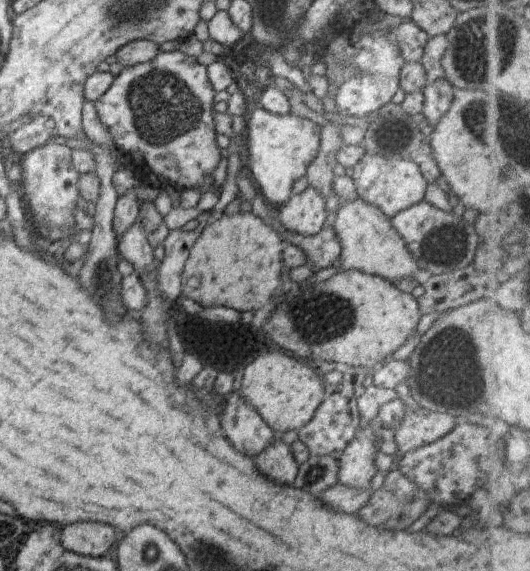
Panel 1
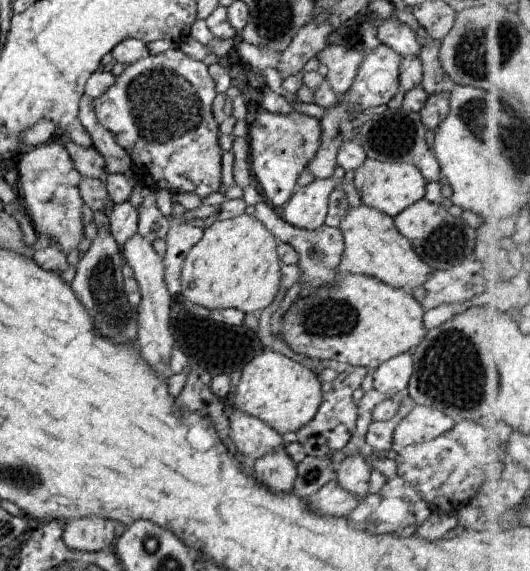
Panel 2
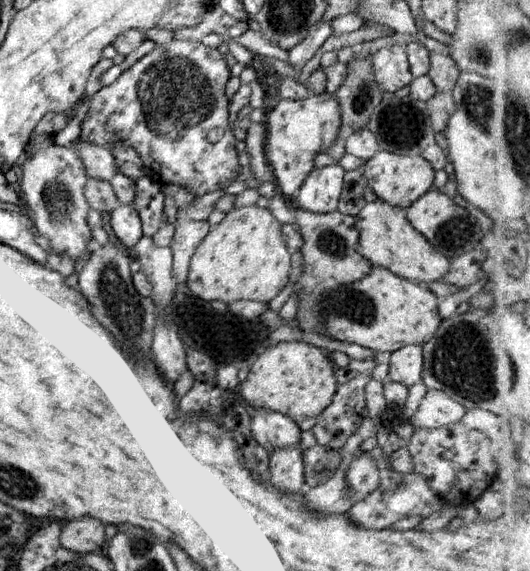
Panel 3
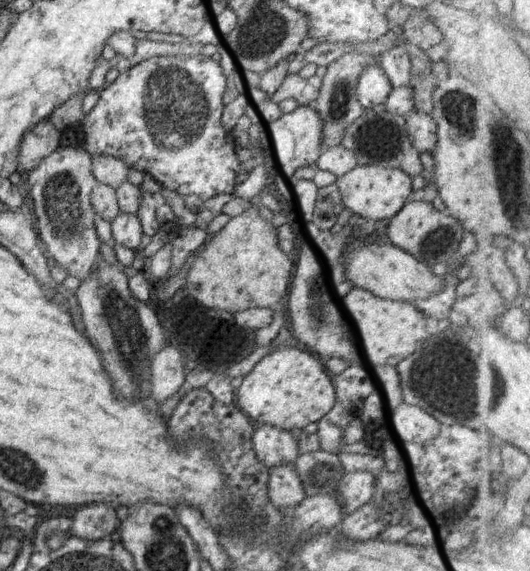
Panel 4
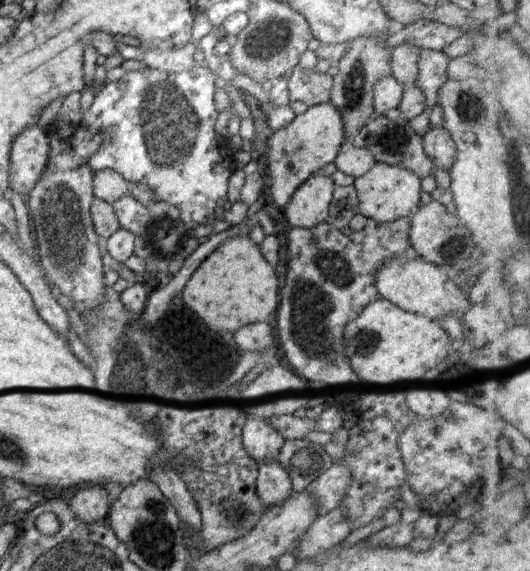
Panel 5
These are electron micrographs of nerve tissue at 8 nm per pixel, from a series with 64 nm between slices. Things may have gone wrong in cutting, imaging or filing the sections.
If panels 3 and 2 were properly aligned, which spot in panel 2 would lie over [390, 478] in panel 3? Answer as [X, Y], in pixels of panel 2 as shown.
[378, 489]

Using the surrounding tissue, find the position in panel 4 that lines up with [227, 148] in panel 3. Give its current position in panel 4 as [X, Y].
[223, 156]

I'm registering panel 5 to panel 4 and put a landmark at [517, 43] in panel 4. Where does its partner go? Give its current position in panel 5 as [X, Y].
[528, 47]

